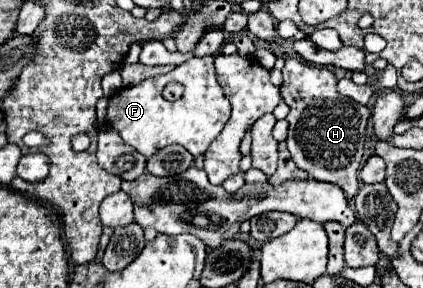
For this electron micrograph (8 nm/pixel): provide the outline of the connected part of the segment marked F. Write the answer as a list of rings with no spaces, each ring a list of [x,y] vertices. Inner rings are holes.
[[[192,57],[166,75],[156,75],[134,87],[118,91],[110,99],[106,123],[114,127],[120,133],[120,137],[144,157],[152,157],[158,149],[172,143],[186,147],[194,157],[198,157],[218,137],[228,117],[230,117],[230,101],[226,99],[222,87],[216,81],[214,57],[204,59]],[[170,81],[178,81],[184,85],[184,95],[172,103],[164,101],[162,97],[162,89]]]

